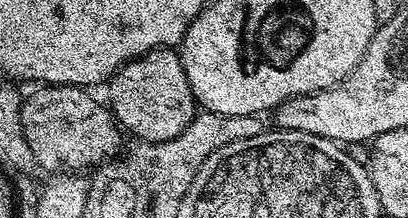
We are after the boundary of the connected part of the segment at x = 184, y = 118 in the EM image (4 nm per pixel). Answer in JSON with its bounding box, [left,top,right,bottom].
[105,48,197,142]

